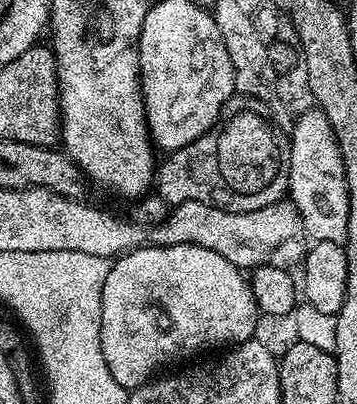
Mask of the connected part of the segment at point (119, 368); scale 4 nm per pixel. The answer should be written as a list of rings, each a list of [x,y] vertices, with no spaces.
[[[196,244],[134,248],[112,263],[109,278],[105,278],[101,298],[101,354],[105,354],[105,366],[109,366],[109,374],[117,378],[122,388],[140,388],[163,370],[158,368],[174,360],[186,361],[191,358],[186,356],[202,348],[215,348],[218,344],[234,346],[252,339],[256,335],[255,323],[259,318],[261,311],[255,304],[248,277],[236,264],[229,262],[229,258],[221,258],[221,254]]]

